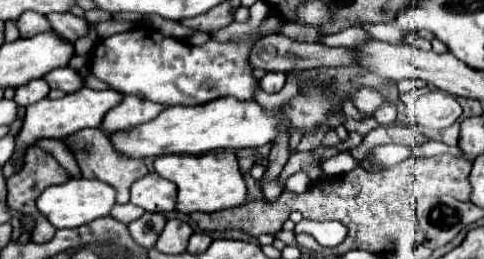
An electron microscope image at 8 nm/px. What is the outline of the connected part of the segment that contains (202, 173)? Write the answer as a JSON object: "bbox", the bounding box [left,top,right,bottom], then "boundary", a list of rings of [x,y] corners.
{"bbox":[154,150,246,214],"boundary":[[[220,150],[210,154],[168,154],[158,156],[154,162],[154,170],[158,176],[174,182],[178,186],[178,204],[176,210],[184,214],[196,212],[194,208],[232,208],[244,204],[246,198],[246,182],[240,174],[238,160],[234,152]]]}

